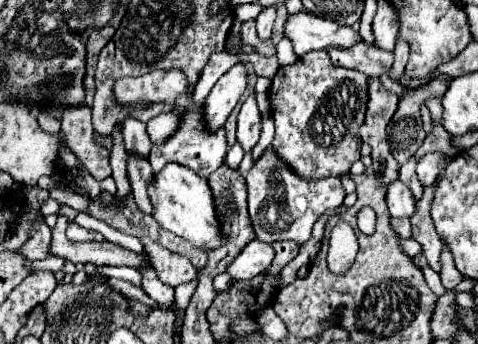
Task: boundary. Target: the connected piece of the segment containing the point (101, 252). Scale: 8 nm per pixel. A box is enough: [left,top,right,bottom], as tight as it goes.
[50,216,148,267]

